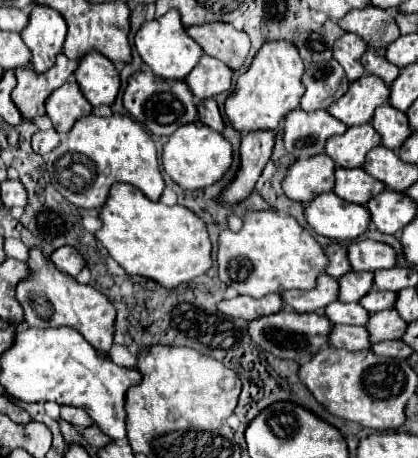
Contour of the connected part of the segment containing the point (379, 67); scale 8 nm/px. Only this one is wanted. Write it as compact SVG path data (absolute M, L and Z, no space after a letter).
M366 50L366 52L364 52L364 56L362 56L362 66L366 68L368 74L382 78L388 86L390 86L390 84L396 80L396 76L400 74L400 70L398 70L394 64L386 62L386 58L384 58L384 56L378 56L374 50Z

